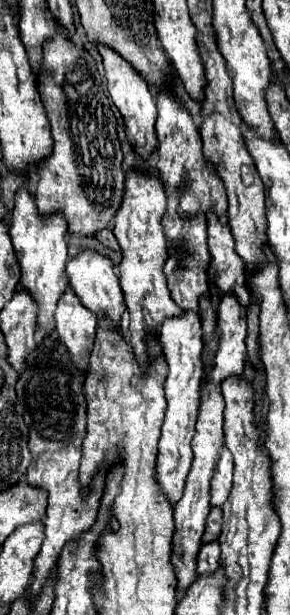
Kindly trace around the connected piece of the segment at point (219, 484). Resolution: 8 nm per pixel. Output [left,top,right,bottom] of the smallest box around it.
[211,447,233,507]

